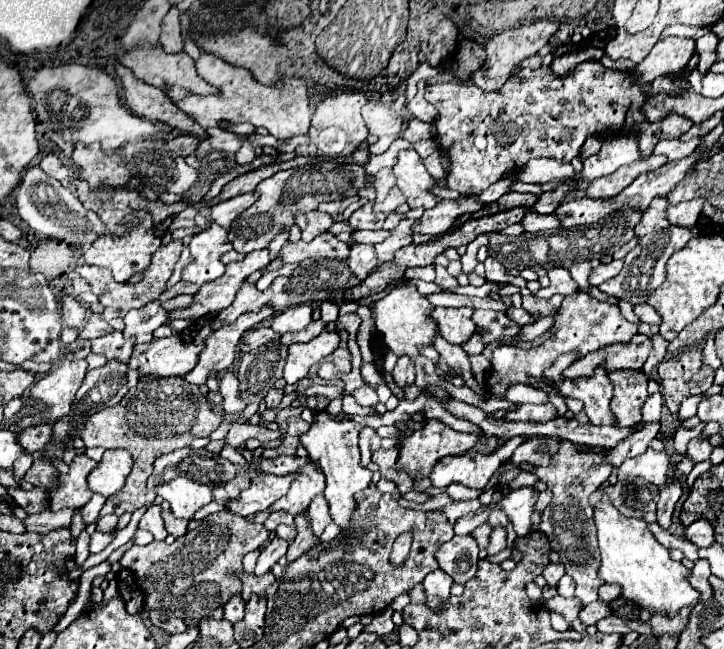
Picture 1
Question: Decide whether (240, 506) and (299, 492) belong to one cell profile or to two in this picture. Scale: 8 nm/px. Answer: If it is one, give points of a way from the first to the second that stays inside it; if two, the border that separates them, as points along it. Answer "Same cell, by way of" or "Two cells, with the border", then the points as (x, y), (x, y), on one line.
Two cells, with the border (246, 518), (257, 512), (267, 510), (278, 499), (285, 497), (292, 483), (299, 477), (299, 472)

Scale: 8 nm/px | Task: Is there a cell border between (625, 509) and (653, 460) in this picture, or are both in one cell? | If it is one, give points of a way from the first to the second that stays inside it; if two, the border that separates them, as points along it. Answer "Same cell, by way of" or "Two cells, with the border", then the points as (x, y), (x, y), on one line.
Two cells, with the border (619, 480), (625, 481), (629, 478), (641, 477), (644, 478), (646, 481), (653, 483), (654, 485), (660, 486), (661, 488)

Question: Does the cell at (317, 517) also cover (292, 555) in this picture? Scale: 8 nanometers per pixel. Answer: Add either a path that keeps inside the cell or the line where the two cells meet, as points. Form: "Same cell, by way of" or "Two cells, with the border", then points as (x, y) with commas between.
Two cells, with the border (305, 513), (307, 515), (307, 520), (310, 529), (312, 530), (312, 533), (316, 537), (319, 537)

